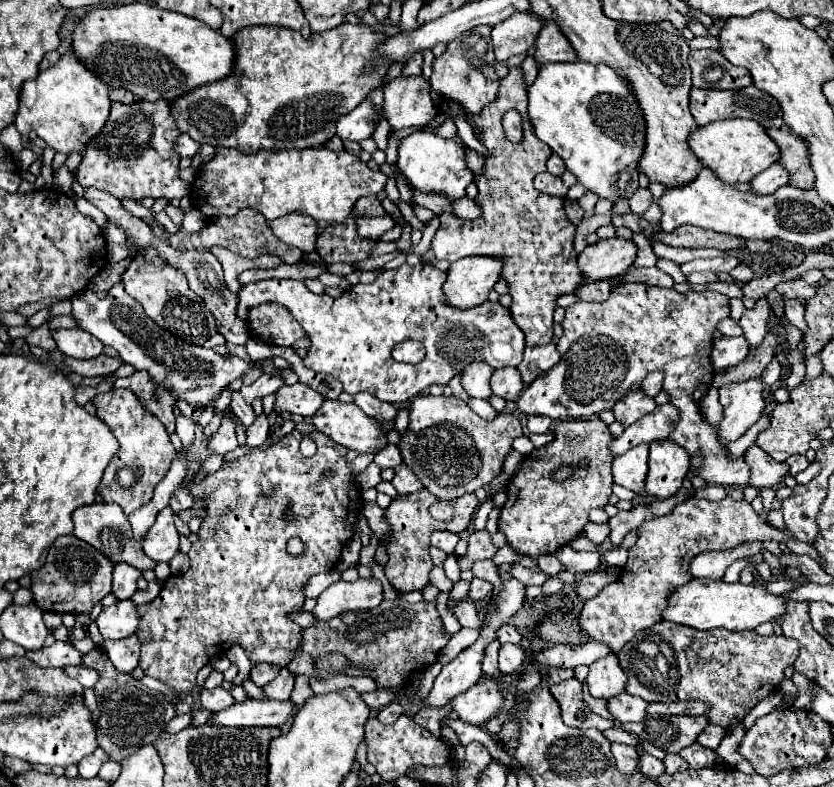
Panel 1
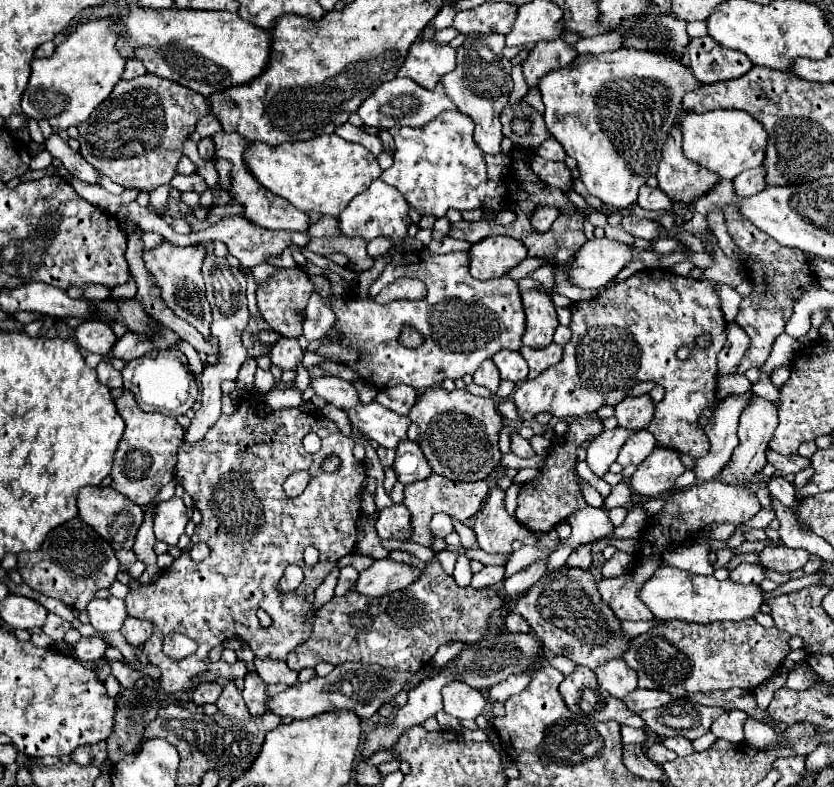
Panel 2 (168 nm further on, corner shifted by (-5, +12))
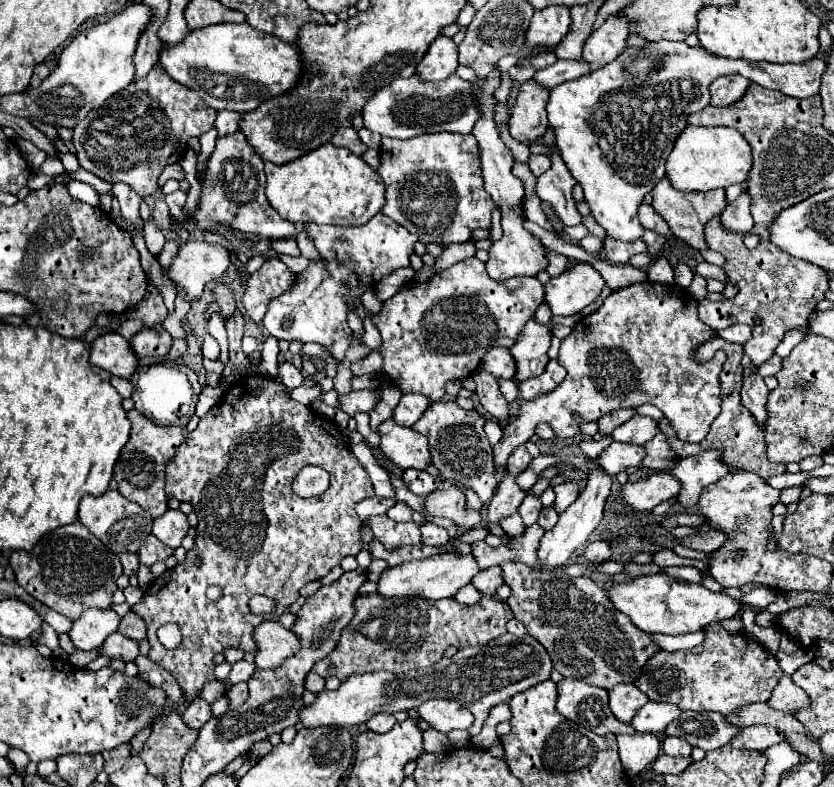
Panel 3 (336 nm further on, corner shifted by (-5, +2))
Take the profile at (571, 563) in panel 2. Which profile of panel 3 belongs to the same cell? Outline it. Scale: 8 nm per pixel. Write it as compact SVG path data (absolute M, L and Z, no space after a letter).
M591 541L585 549L585 559L593 565L609 561L611 555L613 555L613 549L611 549L609 541Z

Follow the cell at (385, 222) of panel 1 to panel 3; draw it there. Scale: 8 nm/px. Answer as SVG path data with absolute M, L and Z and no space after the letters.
M377 213L361 227L333 227L333 225L305 225L319 259L311 259L309 267L295 275L295 285L271 299L263 327L269 335L289 341L315 341L331 349L331 357L339 363L351 347L351 329L347 325L349 311L357 311L361 295L375 287L385 275L395 269L409 267L409 257L415 253L417 237L393 223L383 213Z

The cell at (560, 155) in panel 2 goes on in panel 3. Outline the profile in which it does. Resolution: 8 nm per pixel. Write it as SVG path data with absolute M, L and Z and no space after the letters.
M531 153L529 155L529 169L531 173L537 177L537 175L543 175L547 169L549 169L549 157L547 155L537 155L537 153Z

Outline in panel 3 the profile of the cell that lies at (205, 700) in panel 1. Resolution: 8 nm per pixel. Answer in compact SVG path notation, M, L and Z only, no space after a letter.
M195 697L189 707L181 711L181 719L189 729L201 729L211 719L211 707L205 699Z

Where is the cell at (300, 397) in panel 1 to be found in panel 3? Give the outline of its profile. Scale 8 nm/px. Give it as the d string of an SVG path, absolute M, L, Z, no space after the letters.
M363 389L363 391L351 391L349 395L339 397L341 409L349 415L355 415L359 411L369 413L379 403L379 391L375 389Z

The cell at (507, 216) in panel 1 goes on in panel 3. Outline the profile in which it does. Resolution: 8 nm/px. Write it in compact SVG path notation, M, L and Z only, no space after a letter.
M533 319L523 327L523 331L517 335L515 345L509 349L513 359L515 359L515 377L513 381L521 383L529 377L541 375L545 371L549 357L547 349L551 343L551 333L547 325L539 325Z

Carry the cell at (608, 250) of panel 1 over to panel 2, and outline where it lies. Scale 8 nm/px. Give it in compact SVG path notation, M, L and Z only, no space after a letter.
M591 239L587 241L569 261L569 277L571 283L583 289L599 289L607 285L629 261L633 259L633 251L629 245L621 241Z

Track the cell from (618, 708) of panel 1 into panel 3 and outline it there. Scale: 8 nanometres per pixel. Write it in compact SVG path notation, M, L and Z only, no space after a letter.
M649 701L633 719L633 727L637 731L647 731L647 733L661 733L665 727L681 715L677 705L671 703L655 703Z

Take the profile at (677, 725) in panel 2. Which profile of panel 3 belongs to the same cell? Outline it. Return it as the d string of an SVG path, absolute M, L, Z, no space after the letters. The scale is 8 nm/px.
M683 711L665 729L665 735L683 737L691 747L701 747L705 751L727 745L739 733L741 729L737 725L731 725L723 715L707 711L697 711L697 713Z

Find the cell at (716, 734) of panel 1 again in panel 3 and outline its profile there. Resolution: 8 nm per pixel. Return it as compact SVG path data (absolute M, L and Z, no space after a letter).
M751 725L741 729L741 735L733 739L735 749L755 749L755 751L765 751L771 745L777 745L785 741L785 735L781 731L775 731L769 725Z

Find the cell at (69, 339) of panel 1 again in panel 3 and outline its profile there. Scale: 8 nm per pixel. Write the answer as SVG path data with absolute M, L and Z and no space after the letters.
M107 333L93 341L91 363L115 377L129 379L139 367L139 357L133 353L127 339L123 339L119 333Z

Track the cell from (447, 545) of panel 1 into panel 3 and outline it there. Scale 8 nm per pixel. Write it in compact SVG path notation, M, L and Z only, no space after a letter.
M425 523L419 527L421 531L421 543L423 545L431 545L431 547L441 547L441 545L447 545L449 543L449 535L443 527L437 527L437 525L431 525L431 523Z

